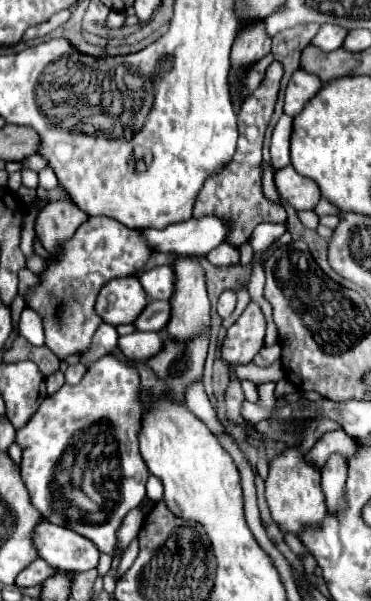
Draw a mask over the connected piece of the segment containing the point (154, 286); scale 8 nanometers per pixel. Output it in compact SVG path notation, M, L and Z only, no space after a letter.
M154 267L140 275L140 283L150 299L170 299L176 289L176 273L172 267Z

